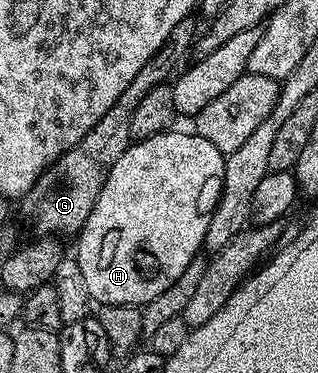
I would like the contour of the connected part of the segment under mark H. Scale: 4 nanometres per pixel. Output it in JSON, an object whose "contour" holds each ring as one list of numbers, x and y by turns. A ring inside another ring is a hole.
{"contour":[[170,130,157,133,154,137,149,137,146,140,130,143,129,149,121,155,119,162,115,162,115,166,111,166,111,174,107,174,107,182,103,182,103,190,99,190,99,198,95,202,87,222,82,226,79,235,76,237,77,252,75,251,75,259,79,264,79,269,83,272,83,279,87,284,87,294,98,305,131,304,144,306,147,302,159,298,159,294,163,294,163,290,167,290,167,286,171,286,171,282,175,282,175,278,179,278,179,274,183,274,183,270,187,270,189,263,202,251,207,226,211,222,211,214,221,197,225,156,219,150,215,150,215,146,211,146,211,142,207,142,207,138,198,136,192,131,189,131,190,133,177,131]]}

